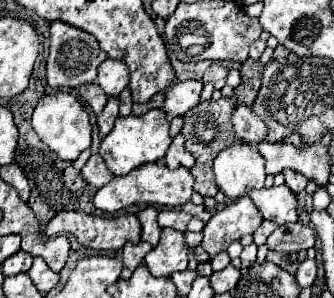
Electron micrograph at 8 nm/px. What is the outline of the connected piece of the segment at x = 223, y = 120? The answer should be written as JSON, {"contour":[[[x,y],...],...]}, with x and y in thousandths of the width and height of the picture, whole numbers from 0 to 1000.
{"contour":[[[662,326],[656,339],[608,339],[596,359],[584,359],[578,372],[566,372],[566,386],[554,386],[554,419],[548,419],[548,453],[554,453],[554,493],[566,493],[572,520],[590,534],[584,560],[572,567],[572,587],[584,601],[578,634],[620,661],[620,654],[644,654],[650,614],[644,614],[644,587],[638,587],[638,534],[650,527],[656,507],[692,493],[704,480],[704,440],[698,440],[698,413],[692,413],[692,386],[710,359],[710,332],[704,326]]]}

